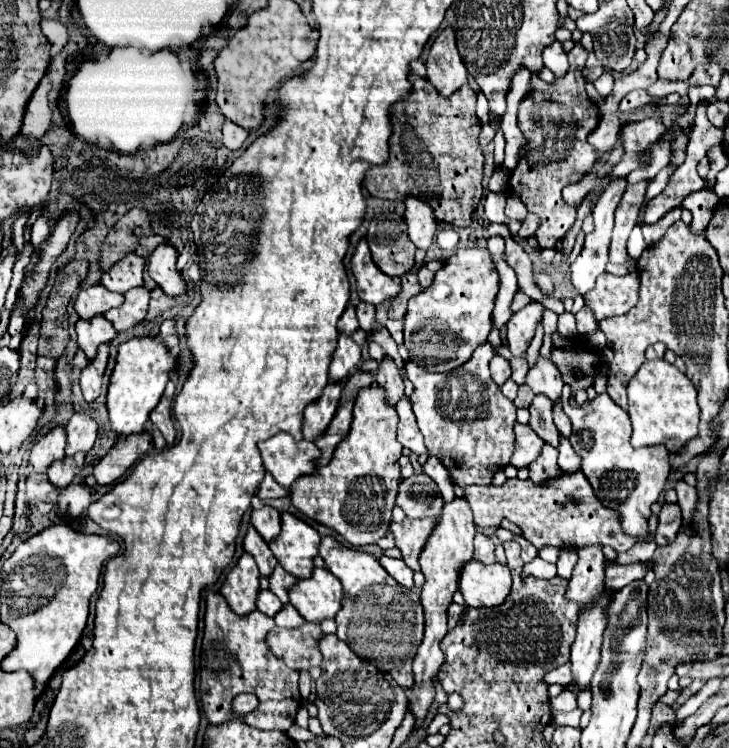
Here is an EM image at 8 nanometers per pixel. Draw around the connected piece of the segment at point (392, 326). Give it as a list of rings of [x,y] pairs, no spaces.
[[[387,320],[385,328],[397,344],[403,344],[403,320]]]

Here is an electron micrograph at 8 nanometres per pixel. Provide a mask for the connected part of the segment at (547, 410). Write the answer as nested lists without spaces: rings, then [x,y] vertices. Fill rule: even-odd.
[[[535,396],[533,404],[529,406],[531,420],[529,426],[535,430],[535,434],[545,440],[545,444],[551,444],[553,448],[559,446],[559,432],[553,424],[553,406],[549,406],[547,398]]]

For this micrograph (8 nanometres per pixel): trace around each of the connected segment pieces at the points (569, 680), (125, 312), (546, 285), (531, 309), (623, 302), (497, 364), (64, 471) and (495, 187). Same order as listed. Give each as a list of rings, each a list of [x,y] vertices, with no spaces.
[[[563,664],[563,666],[555,668],[555,670],[551,670],[551,672],[549,672],[547,676],[545,676],[545,680],[547,680],[549,684],[571,686],[571,684],[573,684],[573,676],[571,676],[571,666],[569,666],[569,664]]]
[[[147,288],[129,290],[129,294],[125,294],[123,306],[109,310],[105,314],[105,318],[115,326],[117,332],[121,332],[121,330],[133,328],[139,322],[143,322],[145,314],[147,314],[147,306],[149,306],[149,290]]]
[[[539,272],[535,276],[535,282],[537,282],[537,286],[539,286],[539,290],[541,290],[543,296],[551,296],[553,294],[555,284],[553,284],[553,280],[551,280],[551,276],[547,272]]]
[[[531,300],[525,308],[521,308],[519,312],[515,312],[507,324],[507,342],[509,342],[509,350],[513,356],[521,356],[527,352],[537,324],[543,318],[543,310],[545,306],[537,300]]]
[[[601,274],[597,288],[585,294],[585,304],[593,310],[595,320],[601,322],[609,316],[621,316],[631,310],[639,300],[639,274],[627,274],[627,280],[619,280],[613,274]]]
[[[495,356],[491,360],[491,378],[497,386],[503,386],[511,378],[511,368],[509,362],[503,356]]]
[[[75,454],[73,458],[63,458],[61,462],[55,462],[47,474],[49,482],[55,488],[67,488],[83,468],[83,460],[85,460],[85,454]]]
[[[494,171],[489,180],[489,191],[504,193],[508,188],[508,176],[504,171]]]

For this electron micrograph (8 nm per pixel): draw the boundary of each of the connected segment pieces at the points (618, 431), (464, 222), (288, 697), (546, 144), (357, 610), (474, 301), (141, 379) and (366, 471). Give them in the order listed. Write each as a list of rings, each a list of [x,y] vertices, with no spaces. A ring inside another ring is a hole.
[[[564,384],[561,399],[565,414],[573,422],[573,434],[569,438],[573,450],[583,458],[583,474],[591,482],[597,498],[621,514],[623,530],[643,540],[647,536],[647,520],[651,516],[651,504],[657,502],[669,476],[669,450],[665,446],[633,448],[630,439],[632,425],[629,415],[617,406],[609,394],[599,394],[589,406],[571,408],[571,387]]]
[[[411,74],[409,80],[413,84],[413,92],[405,100],[407,104],[403,102],[401,106],[397,106],[397,108],[403,108],[403,106],[405,108],[399,110],[399,116],[393,110],[395,132],[391,136],[389,162],[369,168],[369,172],[365,176],[365,188],[371,196],[387,198],[387,200],[405,200],[405,196],[421,198],[421,200],[429,202],[429,206],[433,206],[433,216],[437,222],[447,222],[453,226],[469,226],[473,222],[473,214],[483,196],[483,186],[481,186],[483,150],[479,146],[481,124],[475,114],[477,94],[469,86],[463,86],[451,98],[441,98],[427,80],[423,80],[415,74]]]
[[[219,592],[207,594],[205,636],[201,648],[201,702],[211,724],[233,720],[231,702],[239,692],[253,692],[259,698],[259,706],[243,718],[247,726],[287,732],[293,724],[301,706],[301,694],[297,688],[299,672],[291,670],[267,648],[265,636],[273,626],[275,620],[259,610],[249,614],[249,618],[237,618]]]
[[[535,90],[531,98],[525,98],[519,104],[519,128],[529,144],[525,146],[517,168],[509,176],[509,188],[521,196],[529,212],[541,216],[543,222],[537,230],[539,248],[555,248],[557,240],[561,240],[575,224],[577,216],[577,206],[563,202],[561,190],[565,184],[577,184],[593,170],[597,150],[587,144],[587,136],[597,128],[601,116],[591,100],[585,104],[573,102],[573,106],[561,106],[561,102],[545,102],[541,94],[543,92]]]
[[[323,538],[319,554],[325,560],[325,566],[341,580],[345,590],[343,608],[335,618],[339,640],[351,648],[351,634],[361,634],[363,660],[377,664],[377,668],[383,672],[411,674],[413,654],[417,652],[417,646],[423,638],[425,622],[419,594],[397,584],[377,558],[367,552],[345,548],[335,538]]]
[[[457,250],[435,274],[433,284],[409,300],[405,314],[405,346],[411,360],[443,364],[445,370],[433,372],[449,372],[449,368],[463,366],[471,358],[473,350],[487,342],[497,292],[499,272],[489,250]]]
[[[151,336],[131,338],[119,346],[117,364],[111,374],[111,384],[107,392],[109,418],[117,434],[129,436],[143,432],[143,426],[149,420],[149,412],[157,406],[169,382],[169,372],[177,368],[177,362],[179,360],[171,354],[171,350],[165,344]]]
[[[369,386],[369,390],[361,390],[357,394],[357,402],[353,408],[353,424],[349,436],[337,446],[333,458],[327,466],[317,468],[317,474],[299,478],[291,486],[291,504],[305,514],[307,518],[335,530],[343,536],[353,548],[377,544],[389,532],[389,524],[393,522],[393,506],[399,492],[399,466],[397,460],[401,458],[401,444],[397,440],[397,412],[385,402],[385,394],[379,386]]]

